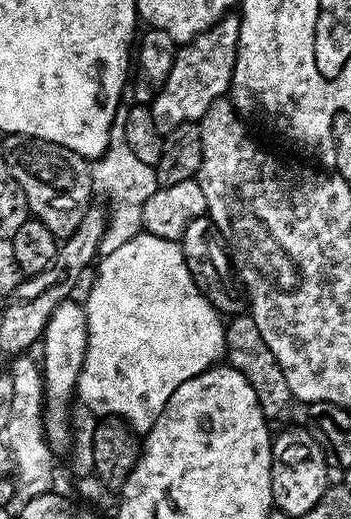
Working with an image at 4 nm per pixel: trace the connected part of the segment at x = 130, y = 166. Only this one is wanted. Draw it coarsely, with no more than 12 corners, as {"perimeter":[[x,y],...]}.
{"perimeter":[[129,106],[114,112],[108,148],[92,191],[117,202],[98,246],[113,254],[142,232],[154,167],[125,140]]}

